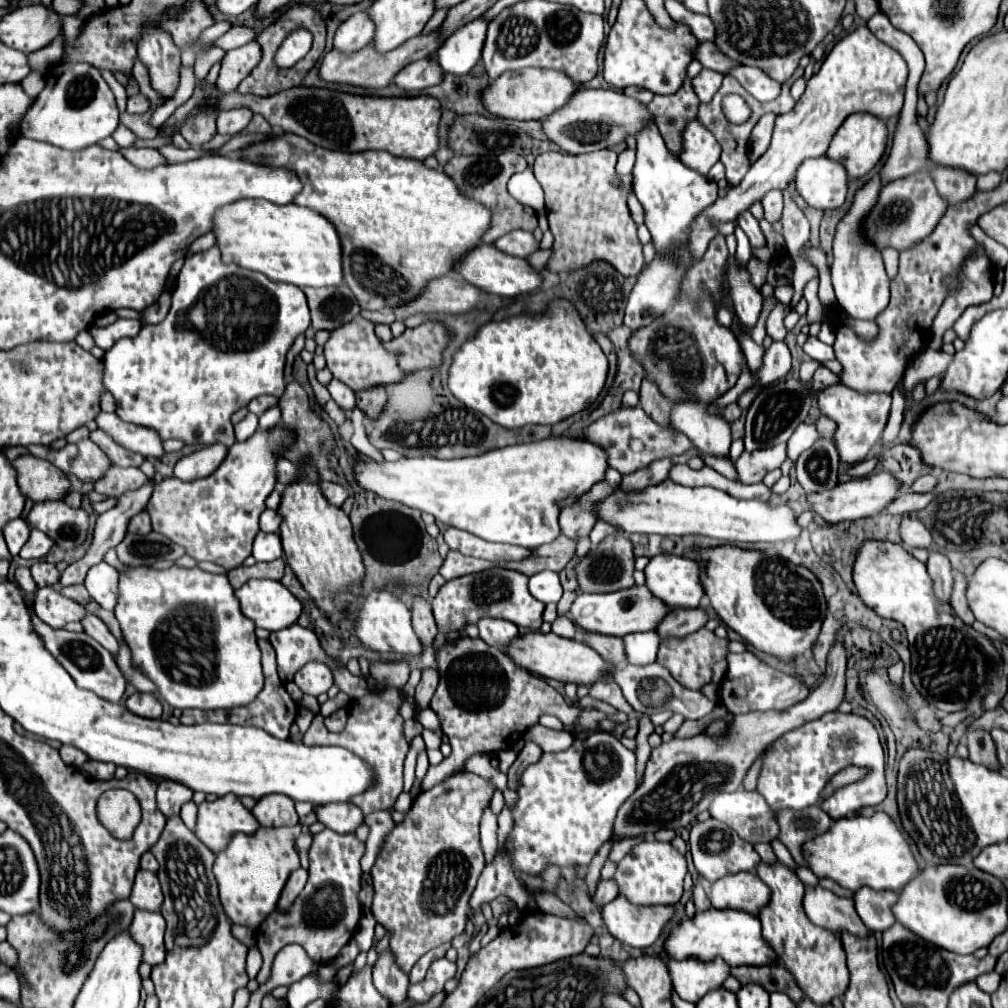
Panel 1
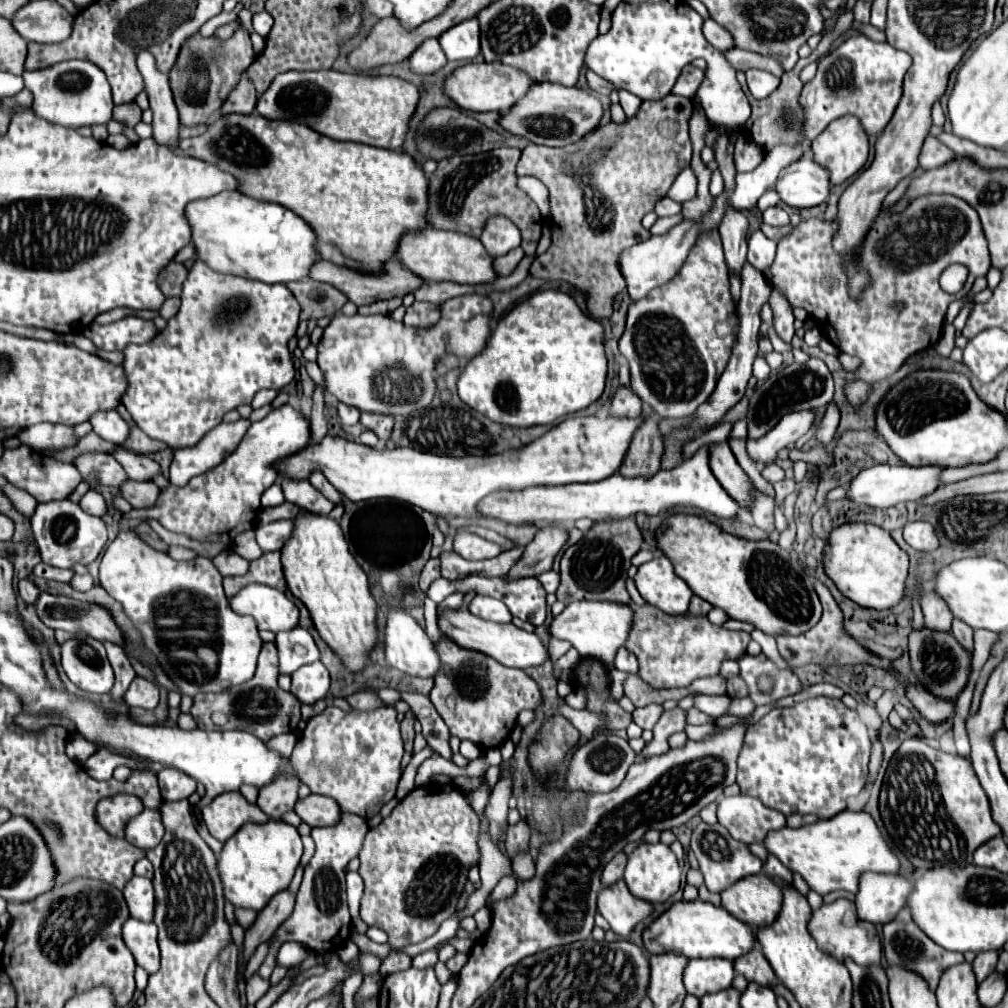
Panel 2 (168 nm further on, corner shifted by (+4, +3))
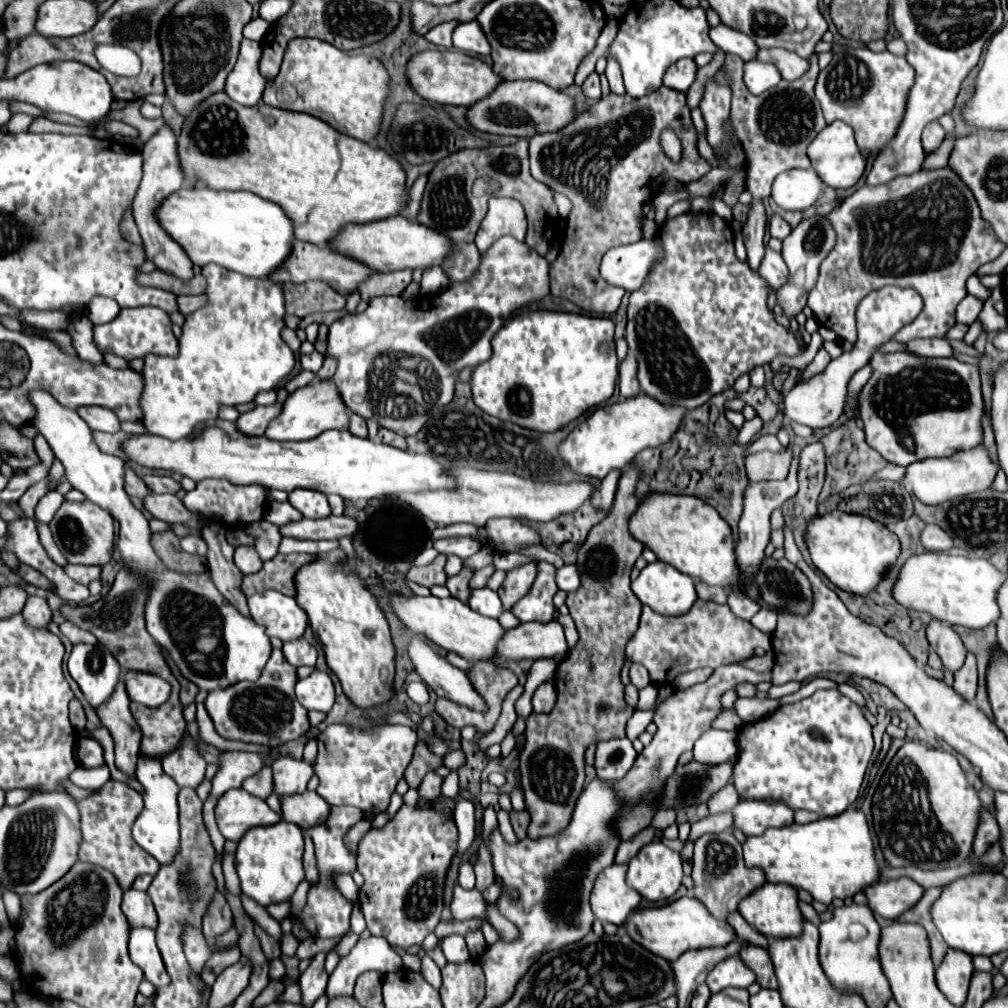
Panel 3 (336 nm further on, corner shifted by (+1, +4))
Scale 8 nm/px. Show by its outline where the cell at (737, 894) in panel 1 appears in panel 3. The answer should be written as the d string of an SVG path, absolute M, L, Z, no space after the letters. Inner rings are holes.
M764 883L756 893L748 895L740 905L738 905L740 915L762 935L768 939L778 939L778 937L798 937L804 917L798 907L798 893L792 885L786 883Z

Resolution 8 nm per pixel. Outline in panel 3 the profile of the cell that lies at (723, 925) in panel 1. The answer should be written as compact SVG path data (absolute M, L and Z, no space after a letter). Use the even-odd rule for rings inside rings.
M680 897L664 907L650 907L650 909L636 909L632 917L622 925L624 931L632 937L632 941L644 945L644 949L674 961L682 953L690 949L704 949L704 947L724 947L736 935L734 929L720 919L714 919L708 909L694 897Z

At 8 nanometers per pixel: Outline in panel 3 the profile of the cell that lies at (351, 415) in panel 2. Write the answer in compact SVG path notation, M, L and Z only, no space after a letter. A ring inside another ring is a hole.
M350 415L350 431L356 435L356 437L368 437L368 429L366 429L366 421L360 417L360 415Z

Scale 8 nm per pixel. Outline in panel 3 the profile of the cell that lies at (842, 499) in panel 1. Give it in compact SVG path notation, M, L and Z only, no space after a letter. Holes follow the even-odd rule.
M976 445L976 449L966 449L960 453L954 453L950 457L942 459L924 459L918 463L912 463L906 471L906 477L900 481L910 493L914 493L922 503L928 505L938 505L962 495L970 495L976 491L984 491L992 485L996 473L998 473L998 463L988 455L988 449L982 445Z

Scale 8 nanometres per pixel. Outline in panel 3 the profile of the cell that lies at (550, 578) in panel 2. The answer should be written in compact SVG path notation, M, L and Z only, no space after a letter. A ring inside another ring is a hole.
M564 565L562 569L558 569L556 581L562 591L576 591L580 587L580 573L576 565Z

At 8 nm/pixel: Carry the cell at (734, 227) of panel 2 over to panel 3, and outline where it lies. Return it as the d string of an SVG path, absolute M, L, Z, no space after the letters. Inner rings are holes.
M710 77L704 87L700 111L708 127L708 143L712 147L720 147L726 139L722 123L730 117L730 89L726 85L720 85L714 77Z

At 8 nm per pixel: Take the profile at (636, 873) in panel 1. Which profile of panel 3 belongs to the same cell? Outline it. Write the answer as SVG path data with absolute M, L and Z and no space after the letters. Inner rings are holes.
M652 841L628 863L626 883L648 901L672 897L682 881L682 859L662 841Z

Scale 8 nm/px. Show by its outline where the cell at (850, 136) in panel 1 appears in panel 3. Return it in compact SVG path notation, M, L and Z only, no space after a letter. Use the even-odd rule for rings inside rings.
M834 121L834 123L826 125L826 129L816 135L816 139L808 145L808 157L810 157L812 169L818 173L818 177L834 189L838 189L838 187L846 189L846 187L856 185L866 167L866 159L854 141L854 131L842 121Z

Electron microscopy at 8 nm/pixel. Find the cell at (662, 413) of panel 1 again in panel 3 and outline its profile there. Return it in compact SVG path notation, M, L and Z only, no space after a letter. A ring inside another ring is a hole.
M630 465L618 483L616 499L612 505L610 515L592 527L588 533L586 543L578 551L578 569L582 573L582 587L568 593L568 609L570 615L578 627L580 639L574 649L566 653L566 657L558 663L556 673L554 673L554 687L558 693L556 705L550 713L540 715L540 713L530 713L526 719L526 745L524 751L520 753L520 775L522 775L522 789L526 795L526 809L532 815L532 823L528 827L528 837L554 837L568 825L572 819L572 809L576 805L576 797L580 795L580 789L584 789L584 753L590 745L608 741L608 739L618 739L624 737L624 727L626 721L632 717L634 709L626 705L624 701L624 685L620 681L620 669L624 665L624 649L626 643L632 639L632 635L638 629L638 619L642 611L640 599L632 593L630 589L630 573L640 557L644 545L636 541L628 533L628 519L638 507L638 499L634 497L634 487L638 481L640 473L634 465Z

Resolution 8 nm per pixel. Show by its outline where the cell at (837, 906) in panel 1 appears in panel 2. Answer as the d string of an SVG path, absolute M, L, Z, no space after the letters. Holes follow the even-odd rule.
M835 900L833 904L823 904L821 908L813 910L809 920L809 934L815 938L817 946L827 952L829 956L843 962L845 958L853 958L861 966L881 964L881 940L877 936L877 930L873 924L863 922L859 924L855 904L849 900Z

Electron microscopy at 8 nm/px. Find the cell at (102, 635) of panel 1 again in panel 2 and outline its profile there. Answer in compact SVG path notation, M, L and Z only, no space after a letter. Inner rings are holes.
M103 640L103 646L105 646L105 650L107 650L109 662L111 662L113 672L115 672L115 686L113 686L111 694L113 694L115 698L121 698L121 696L125 694L125 690L129 688L129 684L133 682L133 678L137 676L137 672L135 672L135 668L131 666L131 662L129 662L129 658L127 658L127 654L123 652L121 646L117 646L117 644L113 644L113 642L105 642L105 640Z

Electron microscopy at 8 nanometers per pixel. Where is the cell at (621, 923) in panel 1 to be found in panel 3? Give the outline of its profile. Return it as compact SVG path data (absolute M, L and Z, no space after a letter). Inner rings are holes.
M612 863L594 881L590 905L602 923L622 925L626 917L640 905L640 893L626 885L626 865Z

